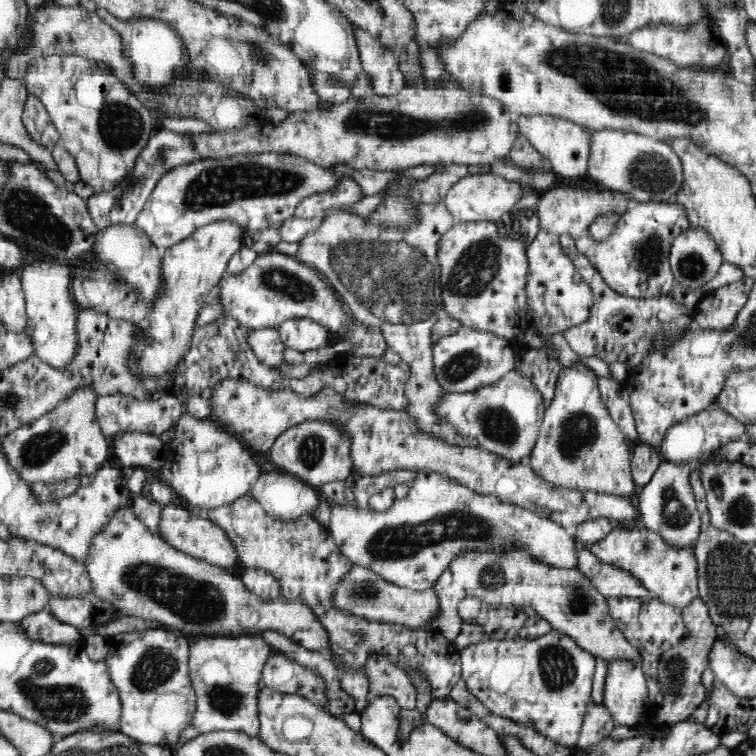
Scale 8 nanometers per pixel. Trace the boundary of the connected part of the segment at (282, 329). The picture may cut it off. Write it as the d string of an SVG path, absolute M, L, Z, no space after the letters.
M288 319L276 329L286 347L300 352L324 348L330 334L325 326L310 319Z

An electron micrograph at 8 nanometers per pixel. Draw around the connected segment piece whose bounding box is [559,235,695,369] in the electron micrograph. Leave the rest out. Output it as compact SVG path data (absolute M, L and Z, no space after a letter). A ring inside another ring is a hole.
M559 235L559 239L560 239L562 248L564 249L564 252L566 253L566 256L570 258L571 263L575 266L574 270L577 272L577 275L588 283L588 286L591 288L591 291L593 294L593 303L590 309L589 317L584 322L581 322L580 324L577 324L576 326L571 326L570 328L567 328L563 332L563 336L566 339L566 342L568 342L571 349L574 350L574 352L576 352L578 356L580 357L581 356L597 356L598 358L600 358L600 360L604 360L604 362L607 362L607 364L610 364L611 362L622 362L622 364L626 364L626 366L630 369L631 367L634 367L640 364L643 358L646 357L646 355L648 354L650 350L650 344L653 343L654 336L665 335L666 337L674 338L674 340L668 340L670 344L673 344L675 341L675 334L678 331L686 330L686 328L688 328L688 331L689 331L692 327L695 326L693 322L694 318L692 317L693 316L692 310L690 308L686 308L684 305L680 304L679 302L676 302L673 299L673 297L670 295L662 295L662 296L648 297L648 298L632 298L632 297L626 297L624 295L618 294L618 292L612 290L612 288L610 288L610 286L608 286L603 281L602 276L600 275L600 273L598 273L598 271L596 271L596 268L592 266L592 263L588 261L588 258L585 258L584 254L580 254L578 250L576 250L574 238L571 238L571 236L568 236L568 235Z

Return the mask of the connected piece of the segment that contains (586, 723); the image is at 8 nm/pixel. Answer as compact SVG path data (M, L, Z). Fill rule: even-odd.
M590 702L586 714L583 716L577 746L588 750L588 748L606 739L615 726L616 722L606 705L602 702Z

